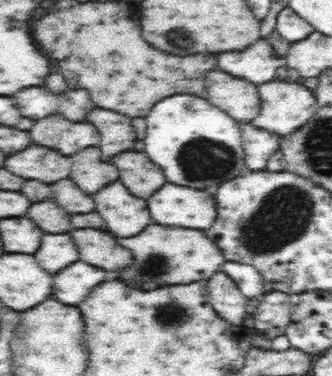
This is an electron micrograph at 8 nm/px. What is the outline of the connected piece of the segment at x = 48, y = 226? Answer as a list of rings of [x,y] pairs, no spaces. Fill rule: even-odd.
[[[49,201],[31,205],[27,209],[27,217],[33,219],[37,223],[37,227],[47,233],[67,233],[73,229],[71,217],[59,205],[49,203]]]

